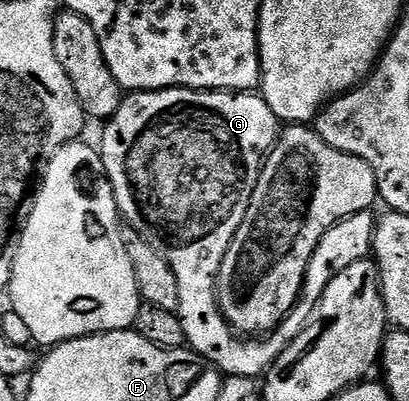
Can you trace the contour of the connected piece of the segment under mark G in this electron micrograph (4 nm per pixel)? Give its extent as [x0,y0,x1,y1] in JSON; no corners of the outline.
[99,89,377,379]

